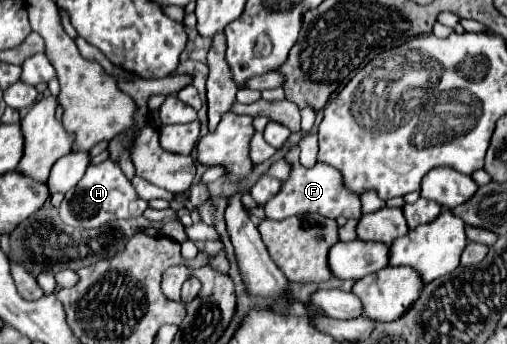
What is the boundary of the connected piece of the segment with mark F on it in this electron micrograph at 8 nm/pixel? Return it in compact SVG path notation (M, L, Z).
M297 145L285 153L285 161L291 165L289 179L283 181L279 193L263 205L265 215L269 219L281 221L281 219L287 219L293 215L303 215L303 213L319 213L319 215L325 215L331 219L337 219L337 217L359 219L363 215L359 197L355 197L353 193L349 193L343 187L343 179L341 179L341 173L337 169L333 169L329 165L315 165L311 169L303 167L299 163L299 147Z

